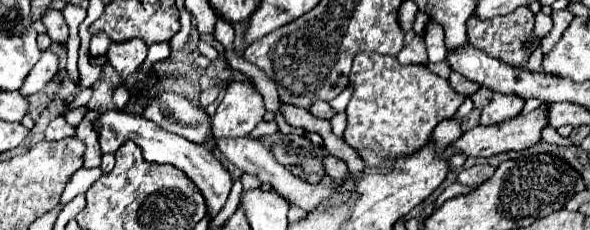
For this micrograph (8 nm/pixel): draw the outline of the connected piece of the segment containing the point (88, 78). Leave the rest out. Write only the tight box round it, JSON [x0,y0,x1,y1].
[67,53,103,101]

